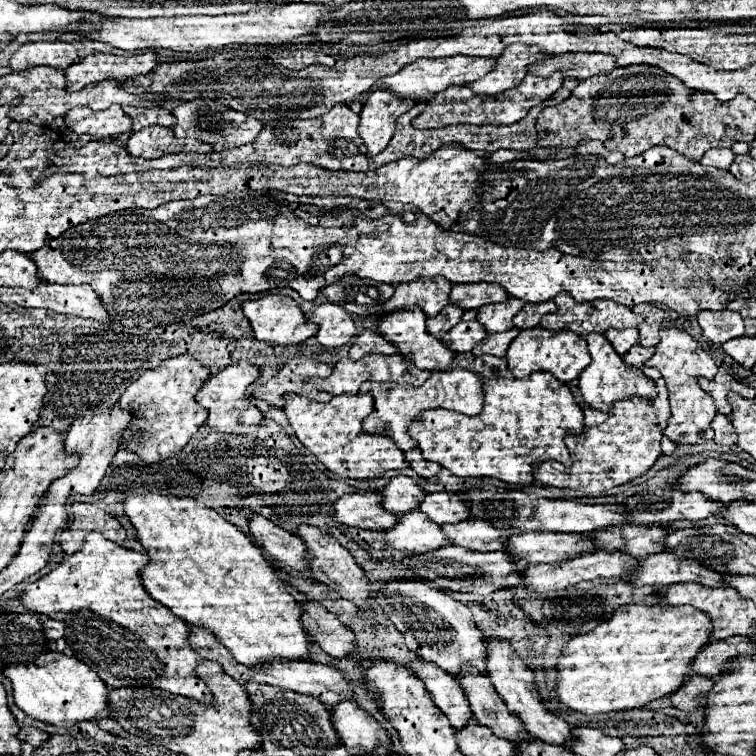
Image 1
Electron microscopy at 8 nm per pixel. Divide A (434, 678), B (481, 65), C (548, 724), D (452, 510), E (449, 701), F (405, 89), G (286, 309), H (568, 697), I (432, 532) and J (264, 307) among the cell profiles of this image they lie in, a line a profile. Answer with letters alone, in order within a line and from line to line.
A E
B F
C
D
G J
H
I

